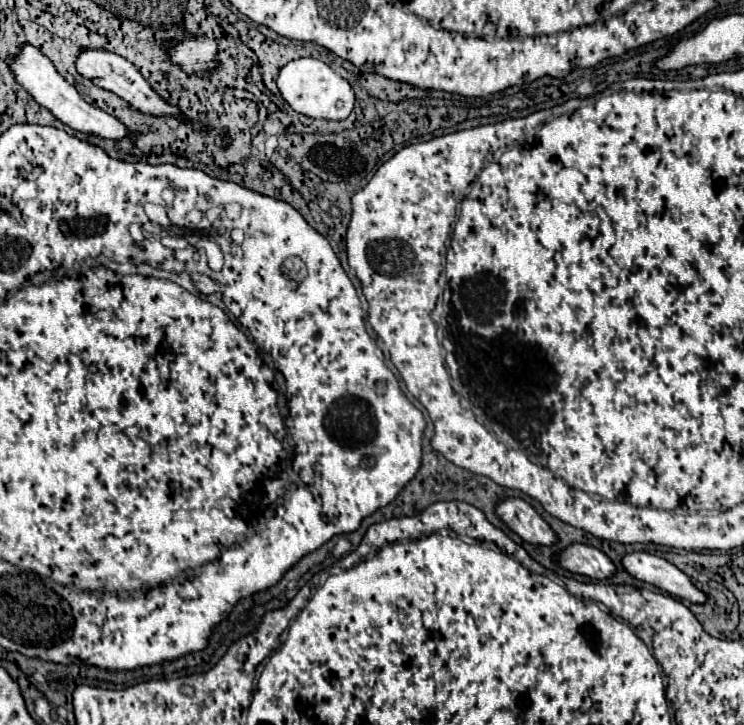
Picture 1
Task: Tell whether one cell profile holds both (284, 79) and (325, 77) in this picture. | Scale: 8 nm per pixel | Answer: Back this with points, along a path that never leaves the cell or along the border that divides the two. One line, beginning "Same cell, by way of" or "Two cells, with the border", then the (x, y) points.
Same cell, by way of (306, 75)

